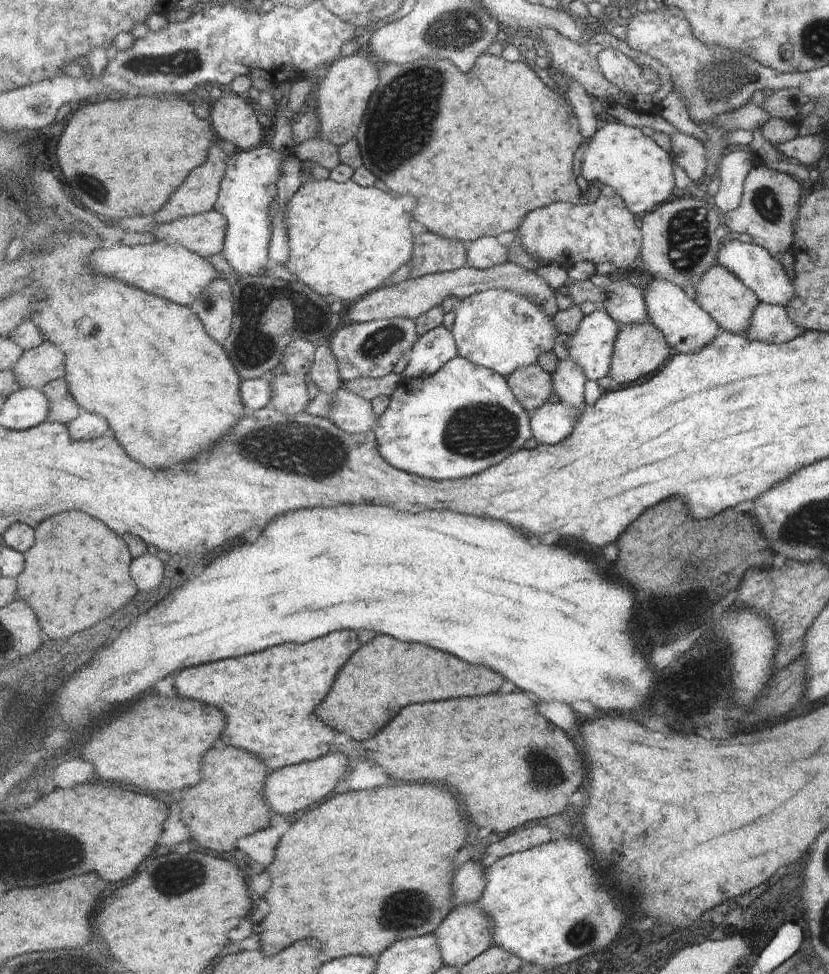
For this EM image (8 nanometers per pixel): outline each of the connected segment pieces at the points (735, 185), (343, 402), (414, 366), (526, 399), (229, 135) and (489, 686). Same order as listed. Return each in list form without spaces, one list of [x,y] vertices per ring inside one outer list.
[[[731,150],[720,157],[715,175],[719,179],[718,189],[711,198],[721,212],[737,209],[743,180],[756,163],[757,159],[752,151]]]
[[[344,386],[333,393],[334,402],[329,418],[335,425],[353,435],[365,435],[377,428],[379,418],[374,412],[372,402],[351,393]]]
[[[443,326],[420,336],[410,352],[403,379],[426,378],[441,371],[451,360],[459,357],[453,330]]]
[[[539,364],[519,368],[506,380],[520,404],[529,412],[542,408],[553,393],[552,374]]]
[[[229,92],[213,104],[211,124],[221,140],[229,141],[237,150],[259,147],[263,140],[263,126],[259,124],[249,99]]]
[[[377,636],[369,644],[363,644],[357,650],[357,656],[345,664],[341,670],[341,676],[337,676],[337,684],[333,686],[333,692],[325,698],[321,704],[321,720],[327,724],[333,724],[333,729],[339,733],[346,733],[351,740],[367,740],[373,738],[381,728],[385,728],[405,706],[409,704],[425,704],[425,702],[437,702],[437,700],[451,700],[451,698],[475,698],[485,694],[499,692],[503,684],[503,676],[493,672],[485,666],[471,666],[463,662],[461,658],[433,650],[423,644],[405,644],[391,636]]]

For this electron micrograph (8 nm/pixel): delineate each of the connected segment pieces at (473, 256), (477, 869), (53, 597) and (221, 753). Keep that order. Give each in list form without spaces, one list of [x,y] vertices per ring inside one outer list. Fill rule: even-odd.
[[[484,237],[474,241],[467,249],[468,266],[475,269],[491,269],[509,262],[508,251],[497,237]]]
[[[468,861],[455,870],[455,904],[467,905],[477,903],[487,887],[486,873],[480,862]]]
[[[67,512],[45,520],[37,528],[37,544],[25,553],[25,570],[19,574],[18,596],[33,608],[40,620],[42,629],[53,640],[65,640],[79,632],[93,628],[95,624],[111,618],[123,606],[127,606],[139,592],[133,580],[132,566],[134,556],[121,536],[117,536],[103,522],[95,520],[85,512]]]
[[[233,746],[213,748],[205,756],[205,780],[197,786],[183,790],[181,820],[191,828],[191,838],[205,850],[231,852],[237,840],[267,829],[276,818],[264,804],[264,785],[271,772],[255,753]]]

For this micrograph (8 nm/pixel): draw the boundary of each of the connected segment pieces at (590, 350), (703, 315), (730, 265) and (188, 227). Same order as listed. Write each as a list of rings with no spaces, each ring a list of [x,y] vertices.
[[[603,309],[584,316],[578,332],[570,334],[570,358],[583,368],[588,381],[609,377],[621,328],[622,325]]]
[[[653,277],[643,291],[650,322],[661,329],[661,332],[668,337],[669,344],[679,353],[699,352],[701,348],[710,344],[721,331],[720,325],[695,300],[690,300],[689,296],[675,282]]]
[[[737,239],[725,240],[722,242],[720,250],[717,251],[717,256],[719,257],[717,265],[729,269],[737,280],[752,289],[759,303],[785,307],[785,304],[791,300],[793,295],[791,281],[787,279],[781,265],[773,260],[764,248],[753,243],[742,243]]]
[[[217,210],[185,216],[165,224],[157,224],[151,231],[155,241],[166,245],[182,245],[184,248],[207,258],[224,253],[227,218]]]

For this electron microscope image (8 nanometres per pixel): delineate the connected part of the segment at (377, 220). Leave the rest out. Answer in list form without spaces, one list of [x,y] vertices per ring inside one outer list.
[[[331,178],[305,183],[284,207],[290,248],[285,267],[315,293],[333,295],[345,305],[368,296],[386,286],[393,274],[414,260],[416,236],[411,232],[411,220],[415,206],[415,196],[393,198],[375,186],[363,187],[351,179],[345,183],[337,183]]]

